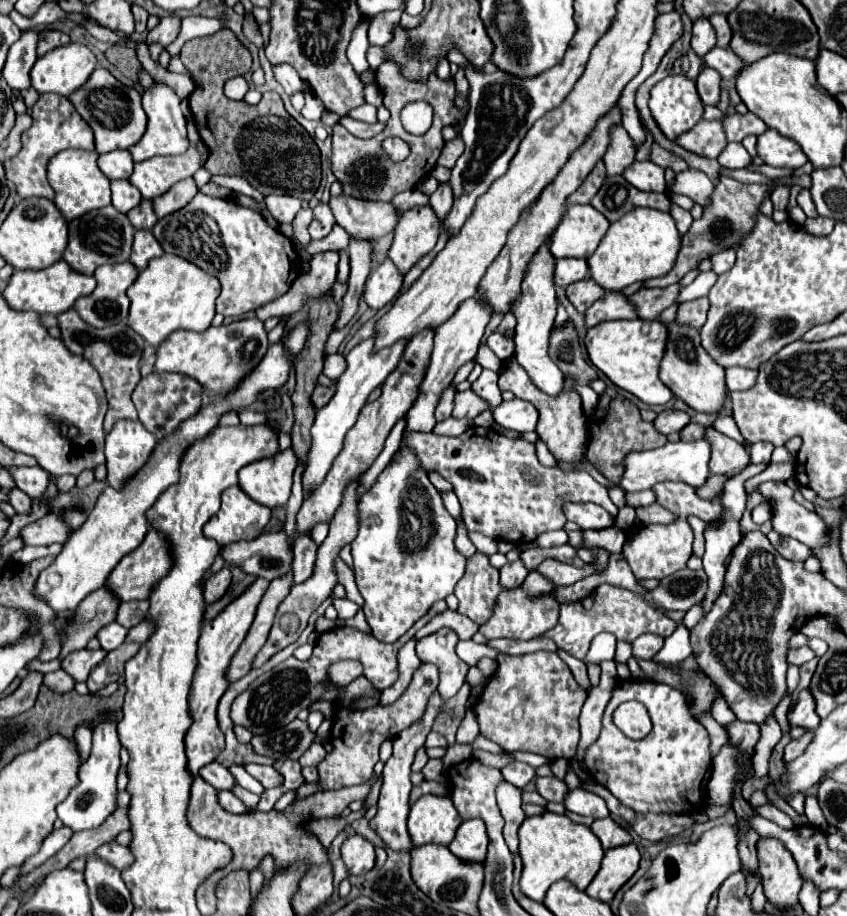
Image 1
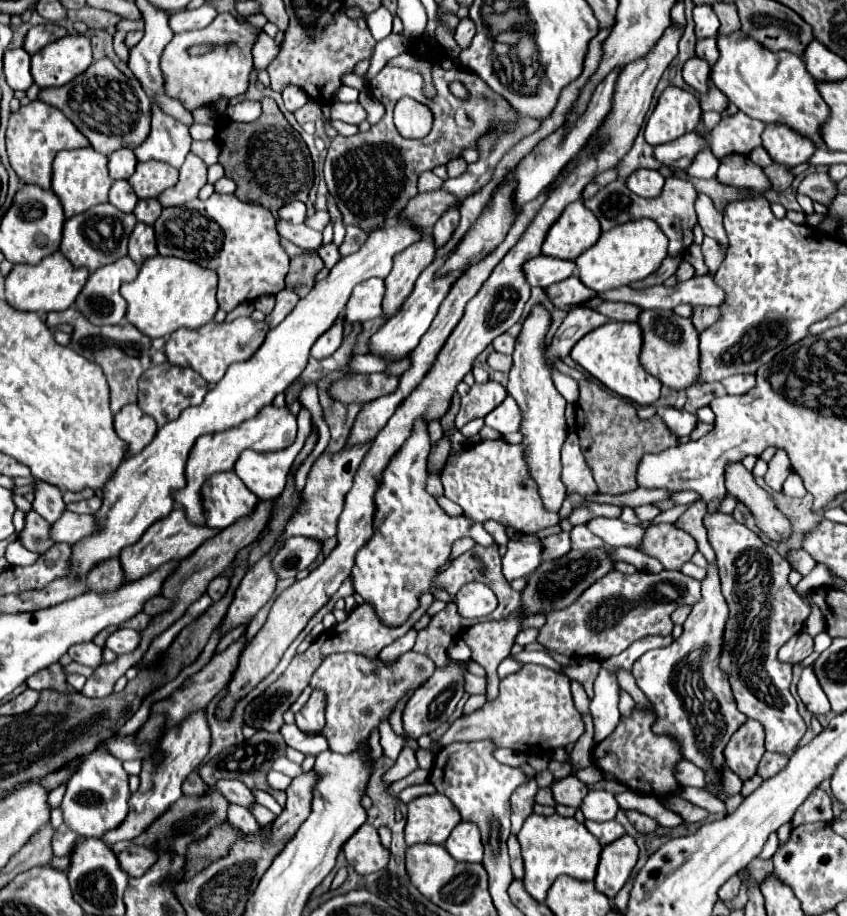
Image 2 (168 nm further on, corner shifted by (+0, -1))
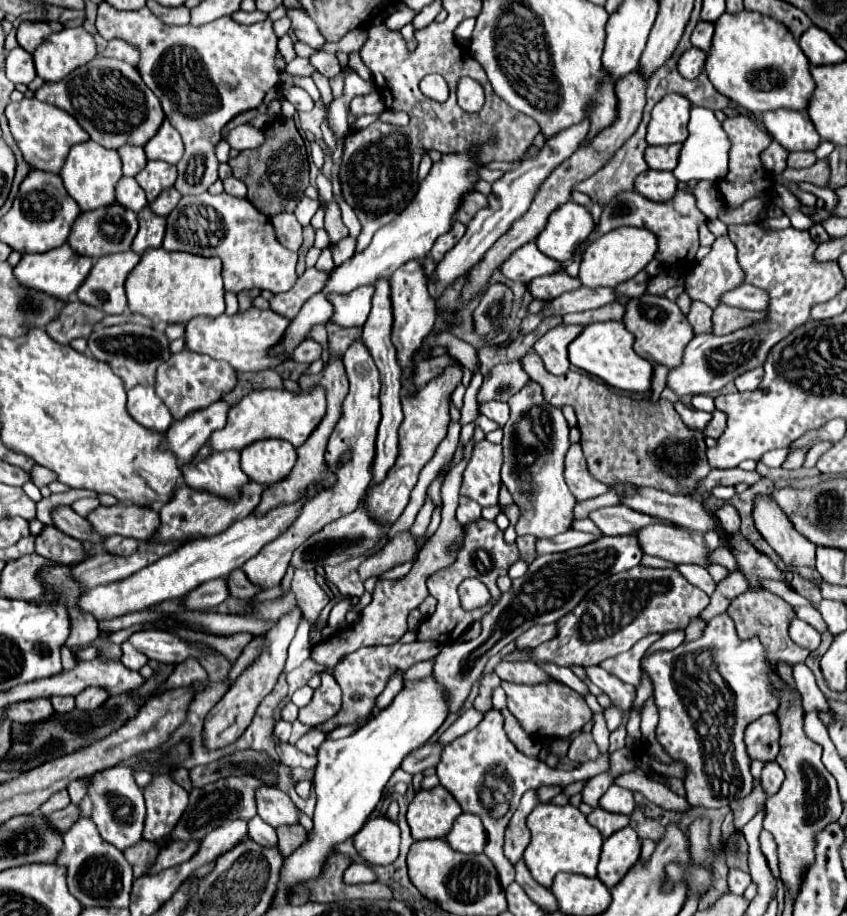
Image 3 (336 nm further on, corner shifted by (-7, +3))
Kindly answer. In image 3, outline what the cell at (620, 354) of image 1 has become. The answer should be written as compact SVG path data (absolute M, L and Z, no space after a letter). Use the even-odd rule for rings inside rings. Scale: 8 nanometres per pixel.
M623 321L591 323L583 329L577 341L569 345L569 361L571 365L603 379L607 385L615 389L631 393L649 393L653 379L653 365L633 351L633 343L635 337L631 331L627 331Z

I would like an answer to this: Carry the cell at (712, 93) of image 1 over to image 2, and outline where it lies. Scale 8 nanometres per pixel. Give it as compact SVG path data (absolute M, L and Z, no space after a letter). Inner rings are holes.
M690 57L682 67L682 79L698 93L706 93L710 79L710 65L700 57Z

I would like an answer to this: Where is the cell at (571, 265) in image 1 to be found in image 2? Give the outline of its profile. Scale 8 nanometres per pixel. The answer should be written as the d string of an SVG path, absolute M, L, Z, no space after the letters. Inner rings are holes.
M536 255L522 265L522 273L528 279L528 285L536 285L542 289L568 279L574 273L574 269L574 261L558 261L556 257L548 255Z

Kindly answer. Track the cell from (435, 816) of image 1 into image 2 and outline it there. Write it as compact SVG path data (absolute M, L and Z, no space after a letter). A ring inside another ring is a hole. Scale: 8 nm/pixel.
M440 793L416 797L408 803L406 843L438 843L442 845L450 831L462 821L458 809Z

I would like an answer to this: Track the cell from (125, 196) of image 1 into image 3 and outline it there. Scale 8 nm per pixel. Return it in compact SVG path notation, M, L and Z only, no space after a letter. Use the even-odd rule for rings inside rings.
M131 177L119 179L119 183L115 187L115 195L117 195L117 203L131 209L131 211L141 211L143 207L147 207L147 199L145 199L143 189Z

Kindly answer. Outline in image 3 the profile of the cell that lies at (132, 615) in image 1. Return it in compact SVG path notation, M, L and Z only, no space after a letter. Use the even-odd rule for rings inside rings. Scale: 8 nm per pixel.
M215 579L215 581L207 581L207 583L199 585L197 589L189 591L183 597L183 605L191 611L203 611L203 609L213 609L213 607L221 605L227 597L229 597L229 593L227 593L225 579Z

